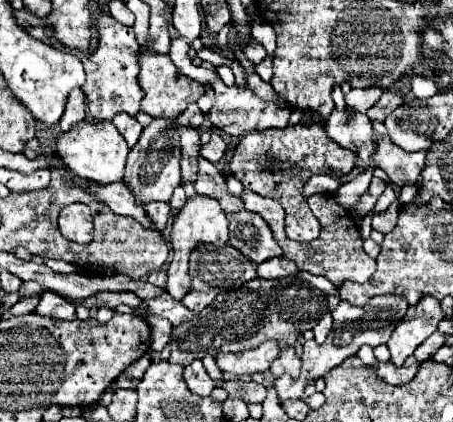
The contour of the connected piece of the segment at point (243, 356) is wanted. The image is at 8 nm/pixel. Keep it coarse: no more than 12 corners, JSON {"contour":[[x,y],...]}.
{"contour":[[278,341],[250,351],[220,353],[216,365],[232,375],[266,371],[280,357]]}

